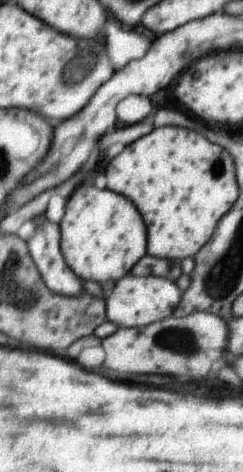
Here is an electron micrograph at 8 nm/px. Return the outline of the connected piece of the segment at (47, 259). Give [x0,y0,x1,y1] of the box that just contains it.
[25,216,82,298]

